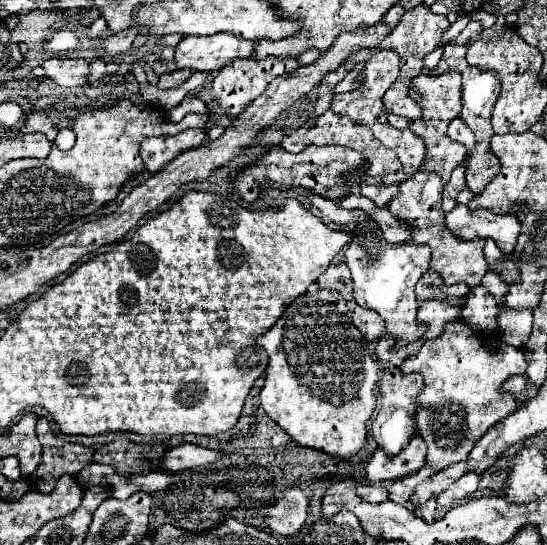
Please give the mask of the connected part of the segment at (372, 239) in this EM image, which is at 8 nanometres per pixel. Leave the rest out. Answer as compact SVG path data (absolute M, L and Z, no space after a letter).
M375 222L357 230L351 244L345 250L347 266L353 274L353 298L359 306L375 310L383 320L391 336L399 346L415 342L425 334L425 326L417 324L417 300L415 284L427 272L431 262L431 250L423 244L389 244Z

